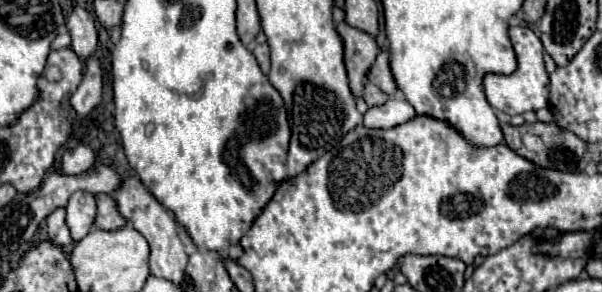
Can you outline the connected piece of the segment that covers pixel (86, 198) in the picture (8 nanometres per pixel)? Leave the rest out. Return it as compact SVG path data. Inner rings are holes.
M78 191L70 197L66 205L66 223L74 241L80 241L88 235L96 217L96 201L92 193Z

